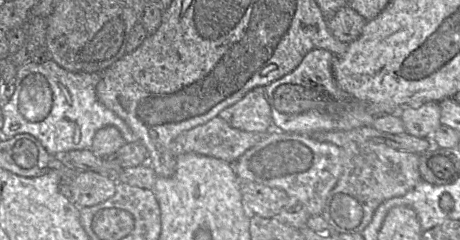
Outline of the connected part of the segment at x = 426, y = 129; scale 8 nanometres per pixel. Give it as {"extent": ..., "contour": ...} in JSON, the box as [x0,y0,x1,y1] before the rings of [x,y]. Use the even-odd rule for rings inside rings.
{"extent":[398,102,442,138],"contour":[[[426,102],[417,107],[404,107],[398,111],[406,132],[420,138],[430,138],[442,125],[439,102]]]}

